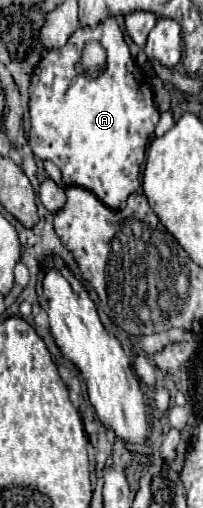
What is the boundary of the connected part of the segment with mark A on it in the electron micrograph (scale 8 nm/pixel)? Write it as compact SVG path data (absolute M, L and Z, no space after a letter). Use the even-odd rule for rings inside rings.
M108 17L106 21L102 21L102 23L96 25L96 27L78 29L78 31L68 39L68 43L66 43L62 49L52 49L52 51L48 51L48 53L44 55L44 59L40 61L40 65L36 67L36 71L34 71L34 75L32 75L32 81L30 81L30 119L32 119L32 129L30 129L30 135L28 135L28 143L30 143L32 151L34 151L34 155L36 155L38 159L42 159L42 161L44 161L44 159L50 159L52 163L56 163L56 165L60 167L60 171L62 171L62 181L64 181L66 187L70 187L70 185L84 187L84 189L96 193L96 197L98 197L104 205L108 205L110 209L124 209L124 207L126 207L128 195L134 193L134 191L140 187L140 183L142 183L142 179L140 179L140 165L144 163L144 157L146 157L146 143L148 143L150 137L154 135L154 127L156 127L156 123L158 123L158 117L160 117L160 113L158 113L158 109L156 109L156 105L154 105L154 93L152 93L150 81L148 81L148 77L144 75L144 71L138 69L138 65L132 61L130 49L128 49L128 45L124 43L122 29L118 27L118 23L116 23L114 17ZM88 41L98 41L98 43L106 49L106 53L108 53L108 59L106 59L104 67L98 69L96 75L88 75L86 69L84 69L82 63L80 63L82 49L84 49L84 45L86 45Z

